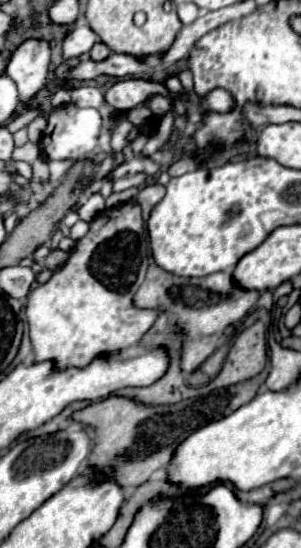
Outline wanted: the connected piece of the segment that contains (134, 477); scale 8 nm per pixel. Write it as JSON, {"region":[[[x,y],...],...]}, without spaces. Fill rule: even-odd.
{"region":[[[261,372],[259,376],[233,384],[229,388],[221,388],[211,392],[205,398],[193,398],[183,400],[173,406],[143,406],[129,398],[121,396],[109,396],[105,400],[93,402],[77,412],[71,414],[73,422],[81,422],[87,428],[95,430],[93,438],[93,450],[87,456],[87,464],[95,468],[95,482],[103,482],[107,478],[113,478],[121,488],[129,490],[135,486],[141,486],[149,480],[149,476],[155,470],[161,470],[169,464],[171,454],[175,452],[175,446],[187,438],[187,434],[195,432],[199,426],[205,426],[207,422],[219,420],[231,412],[235,412],[239,406],[247,404],[259,390],[259,386],[265,382],[267,372]]]}

